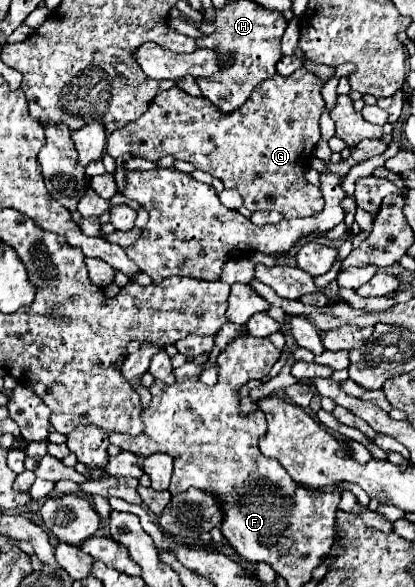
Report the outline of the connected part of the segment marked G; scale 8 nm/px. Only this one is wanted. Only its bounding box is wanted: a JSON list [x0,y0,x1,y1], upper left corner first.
[107,67,325,219]

